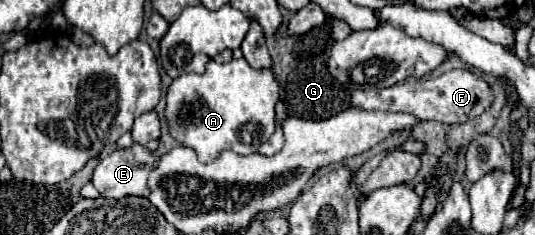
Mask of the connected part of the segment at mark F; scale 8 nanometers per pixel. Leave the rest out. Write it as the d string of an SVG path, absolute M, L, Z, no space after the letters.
M450 70L434 80L402 82L388 88L366 88L354 90L350 106L362 110L382 110L382 112L412 112L418 120L438 120L444 124L462 124L470 118L480 116L494 102L492 86L470 70Z

